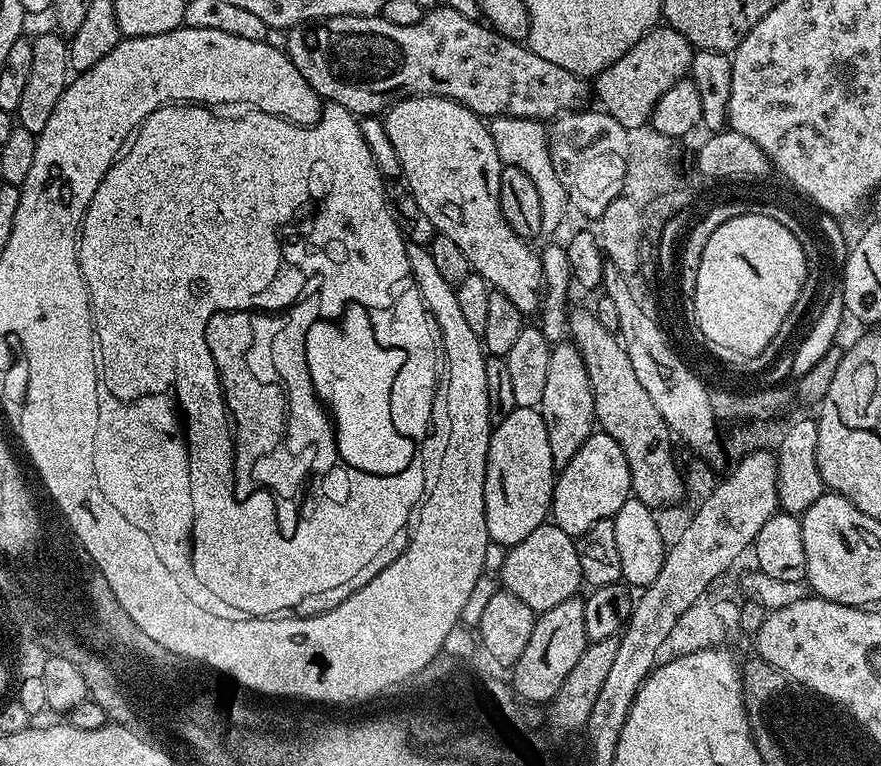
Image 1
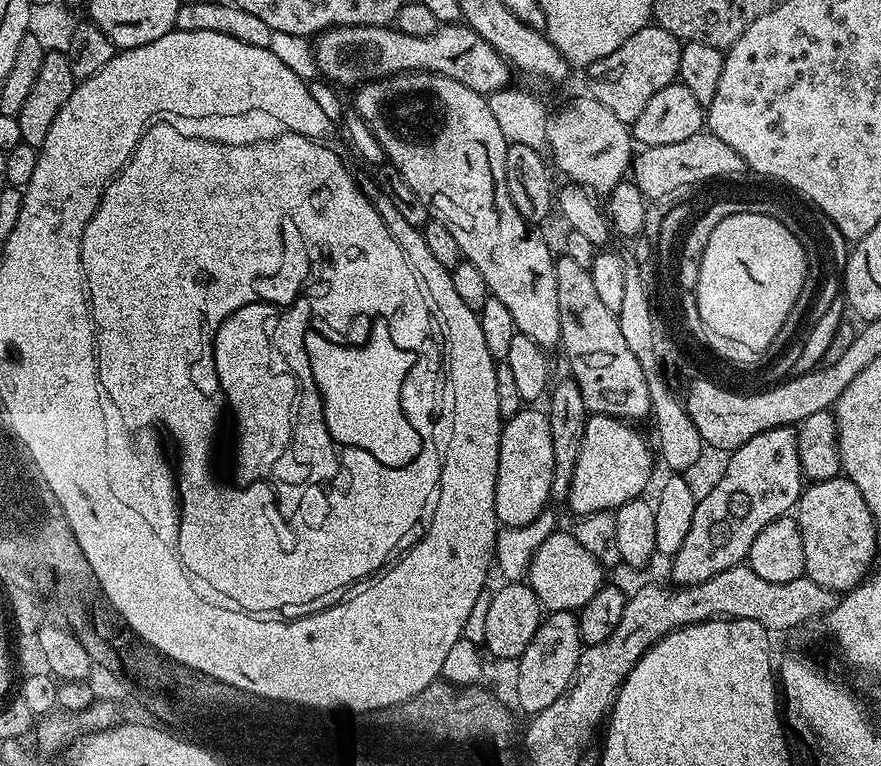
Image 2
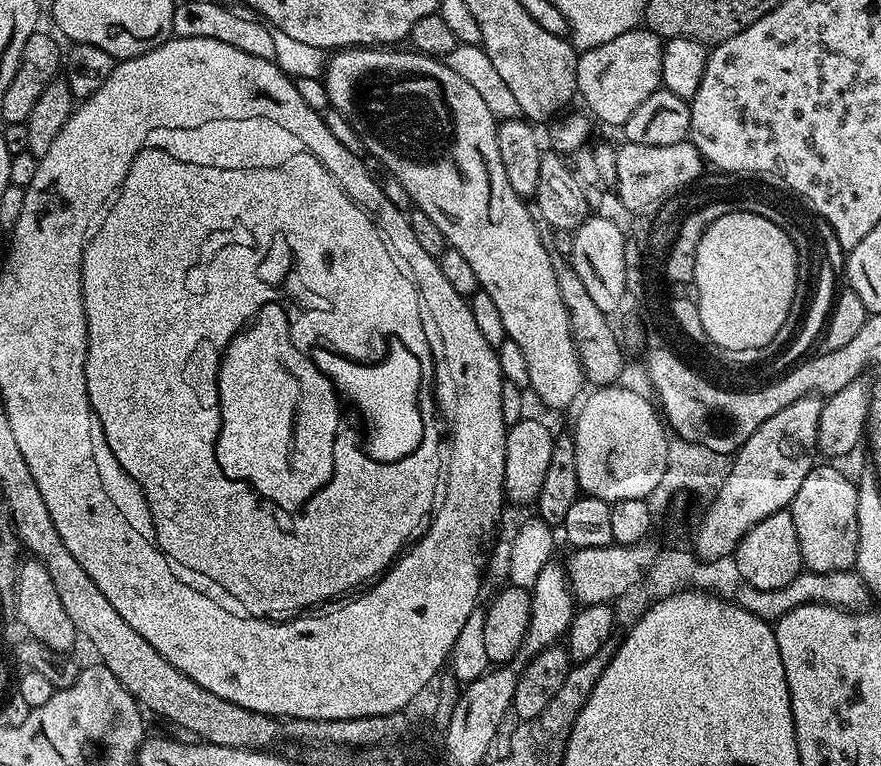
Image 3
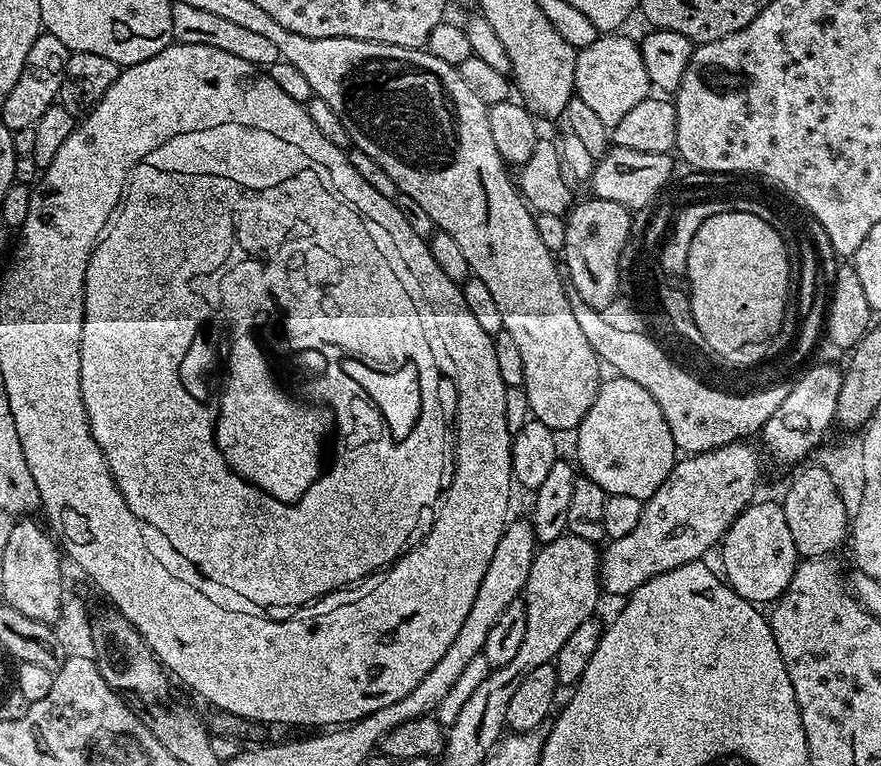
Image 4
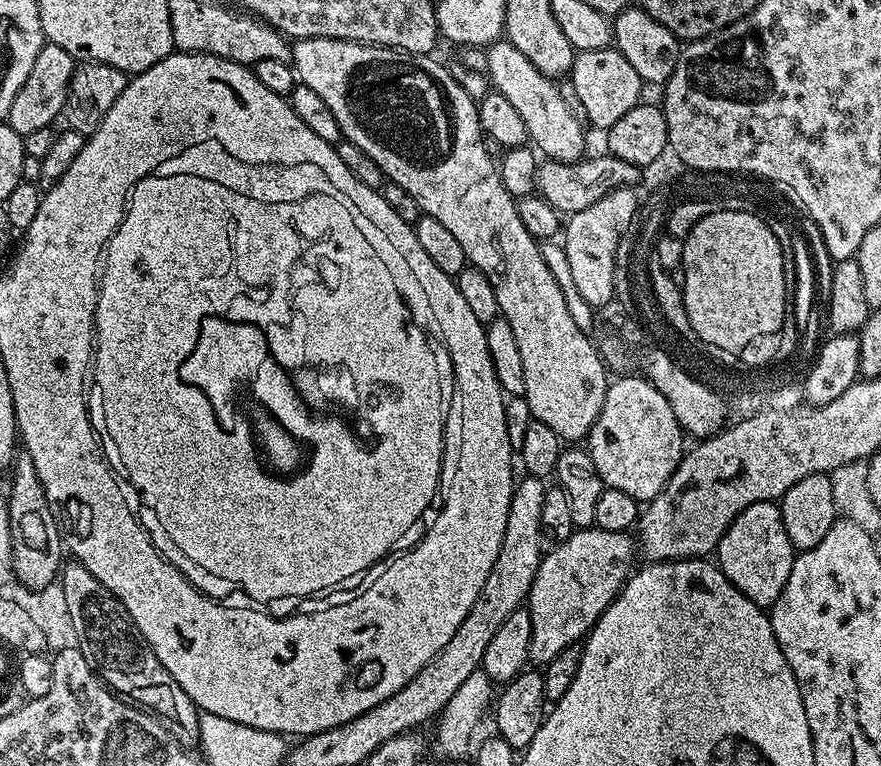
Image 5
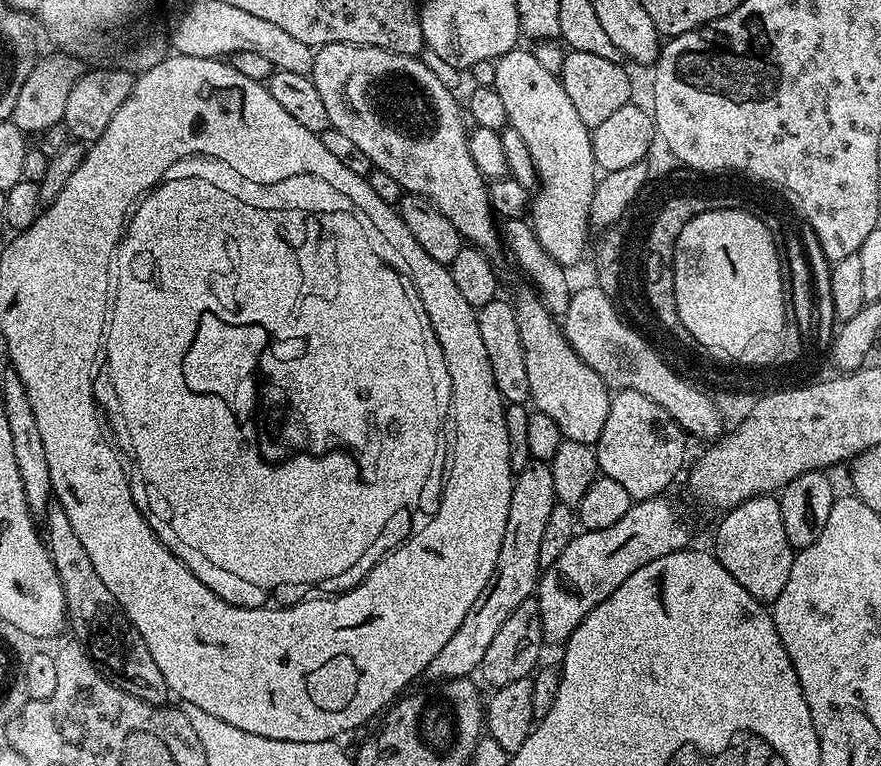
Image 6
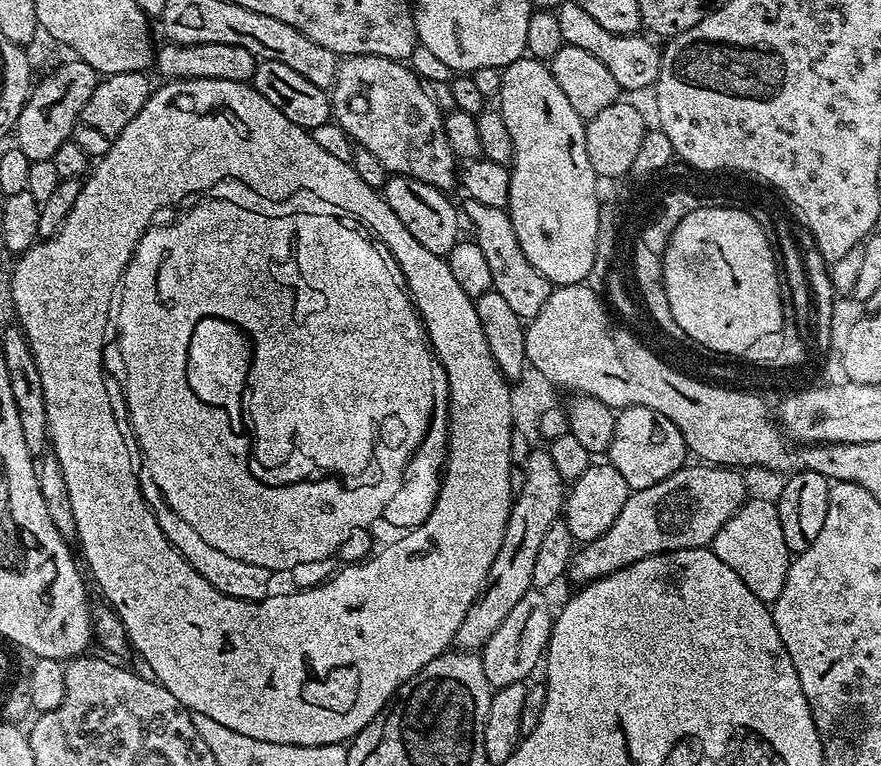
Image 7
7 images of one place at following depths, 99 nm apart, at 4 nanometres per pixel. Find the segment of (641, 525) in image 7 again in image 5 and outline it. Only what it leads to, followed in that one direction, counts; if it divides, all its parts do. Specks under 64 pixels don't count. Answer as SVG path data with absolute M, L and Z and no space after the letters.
M582 528L541 555L526 601L530 616L529 661L549 664L563 648L587 637L630 575L632 552L634 556L634 540L630 537L628 532Z

